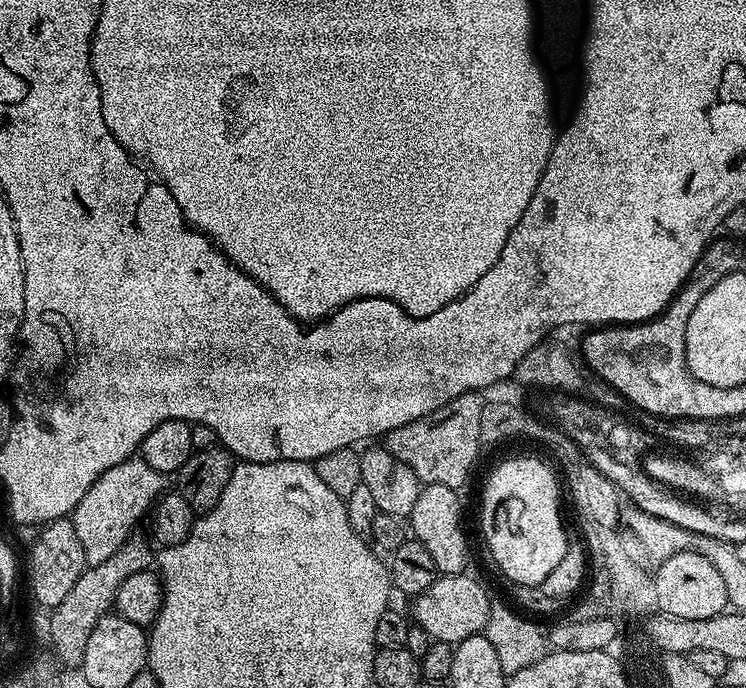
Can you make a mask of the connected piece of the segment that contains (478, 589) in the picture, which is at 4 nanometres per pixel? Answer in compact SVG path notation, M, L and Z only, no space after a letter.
M437 575L436 581L431 584L428 591L421 592L419 596L415 597L413 604L416 605L413 606L412 612L410 611L410 616L417 627L426 630L429 641L440 641L455 646L461 644L466 638L483 633L486 622L490 618L490 610L492 609L494 600L493 597L488 597L487 590L474 577L468 575Z

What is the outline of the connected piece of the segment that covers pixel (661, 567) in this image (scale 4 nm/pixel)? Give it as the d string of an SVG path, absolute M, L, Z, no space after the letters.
M679 552L659 561L654 572L654 600L661 611L674 618L714 618L729 607L722 574L697 552Z

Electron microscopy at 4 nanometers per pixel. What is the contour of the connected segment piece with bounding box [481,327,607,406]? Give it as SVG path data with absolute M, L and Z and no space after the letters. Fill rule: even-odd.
M558 327L553 328L546 338L545 346L537 346L528 352L528 356L516 367L516 373L512 377L503 379L502 382L491 383L490 386L481 391L485 403L487 404L512 404L519 406L523 403L524 388L556 388L558 392L580 392L580 384L583 384L583 393L592 403L602 405L602 396L607 387L597 373L593 372L584 359L581 352L568 352L570 350L570 340L566 340L566 334L560 332ZM538 374L538 376L532 376Z

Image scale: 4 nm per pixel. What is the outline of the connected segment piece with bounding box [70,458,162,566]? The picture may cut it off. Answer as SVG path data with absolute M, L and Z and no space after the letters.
M133 458L118 462L118 466L110 466L106 474L102 474L86 490L82 502L70 514L74 531L78 533L78 542L82 542L85 565L95 566L106 562L128 541L132 528L153 507L154 501L161 495L160 480L162 474L154 470L142 458Z

